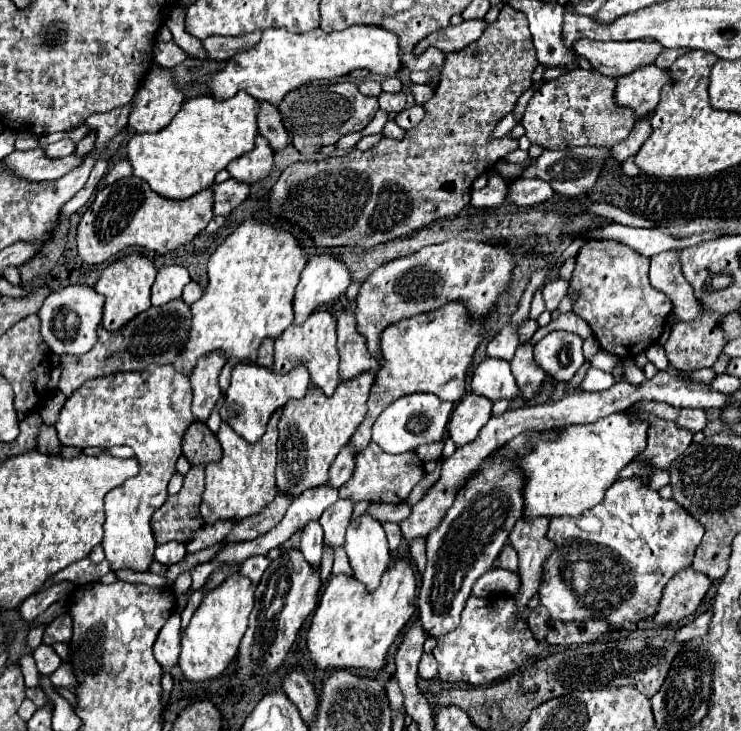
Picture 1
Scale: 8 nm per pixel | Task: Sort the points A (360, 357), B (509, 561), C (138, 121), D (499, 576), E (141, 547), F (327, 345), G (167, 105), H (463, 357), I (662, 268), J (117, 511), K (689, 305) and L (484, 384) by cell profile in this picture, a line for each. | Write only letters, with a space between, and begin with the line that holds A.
A
B
C G
D
E J
F
H
I K
L

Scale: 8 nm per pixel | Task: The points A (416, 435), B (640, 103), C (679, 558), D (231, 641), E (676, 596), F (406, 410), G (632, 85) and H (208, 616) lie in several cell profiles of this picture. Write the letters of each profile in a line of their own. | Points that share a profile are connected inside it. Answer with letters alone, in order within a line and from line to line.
A F
B G
C
D H
E

